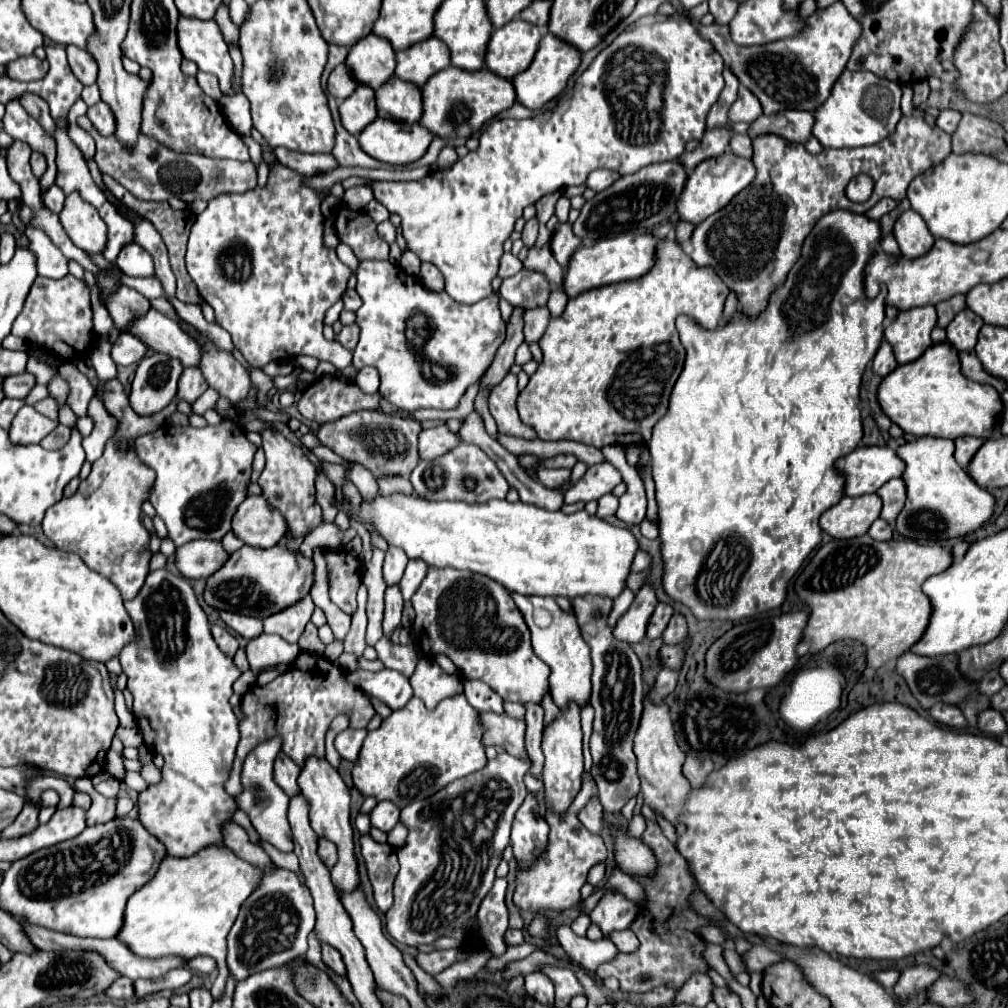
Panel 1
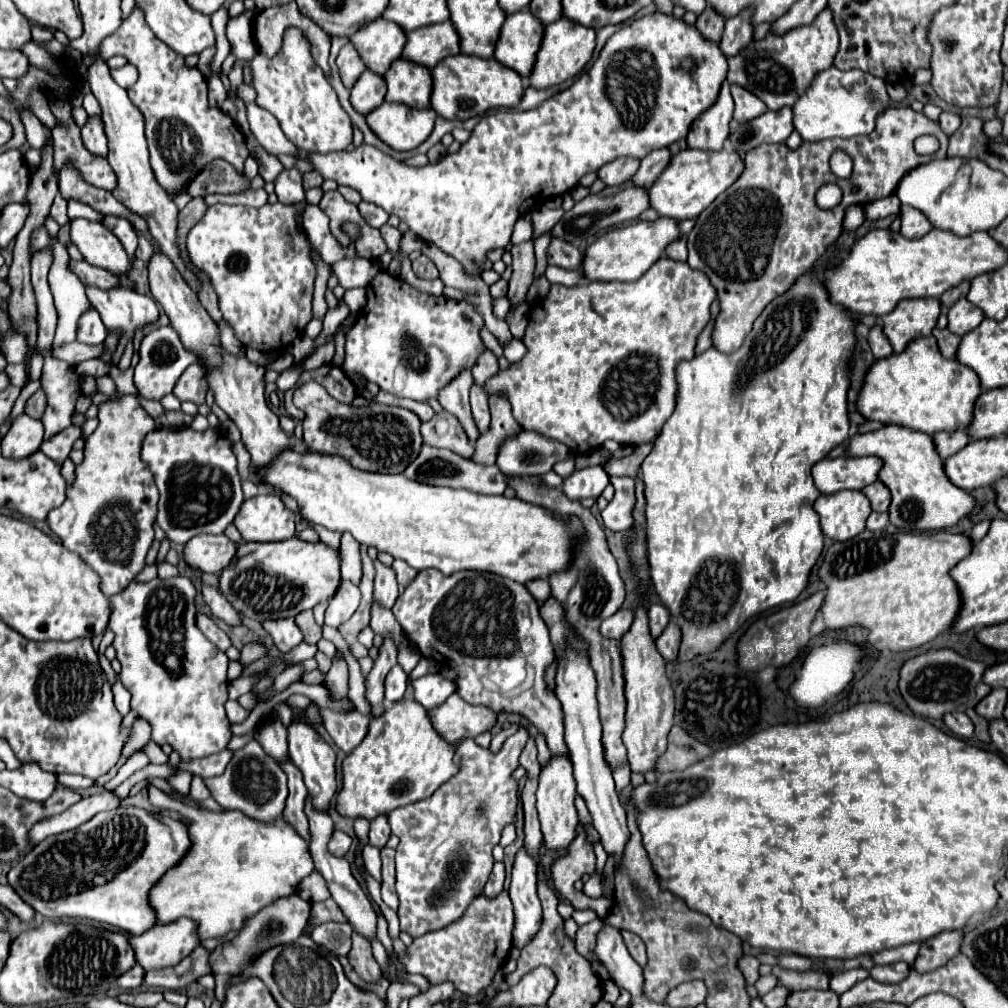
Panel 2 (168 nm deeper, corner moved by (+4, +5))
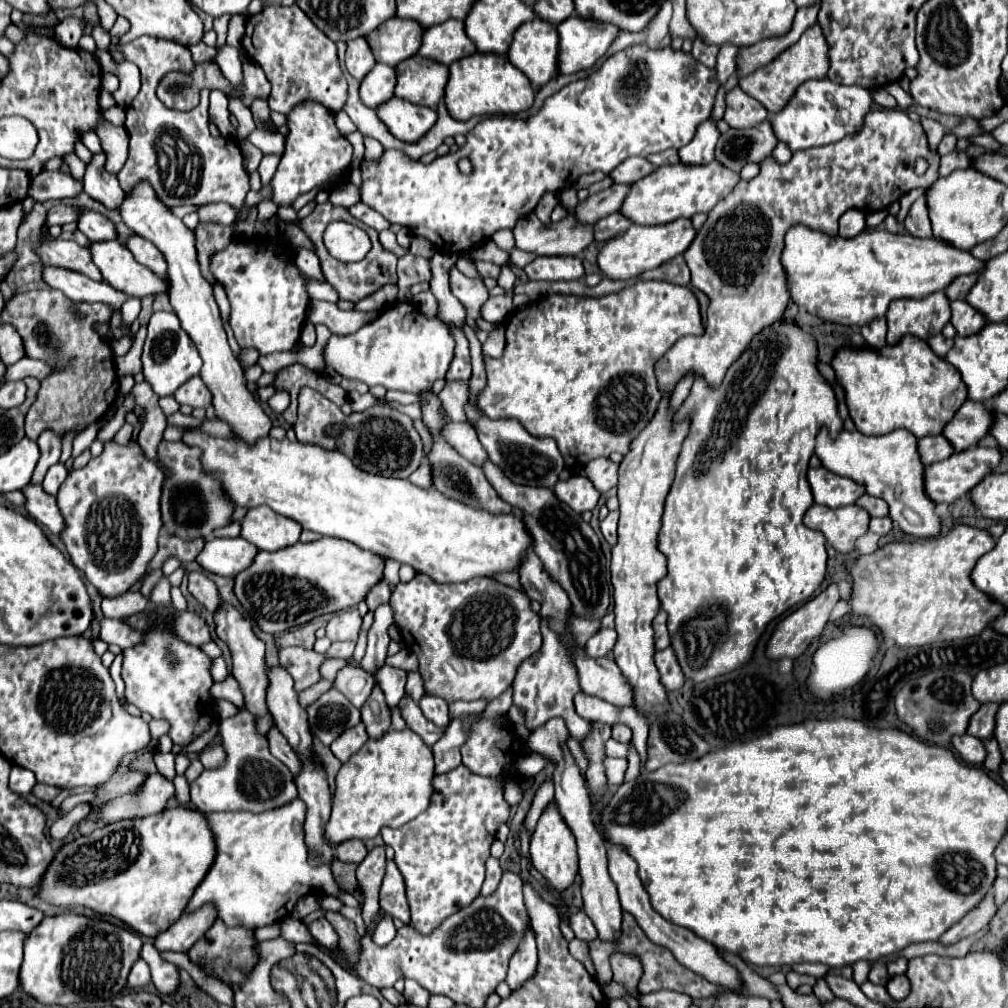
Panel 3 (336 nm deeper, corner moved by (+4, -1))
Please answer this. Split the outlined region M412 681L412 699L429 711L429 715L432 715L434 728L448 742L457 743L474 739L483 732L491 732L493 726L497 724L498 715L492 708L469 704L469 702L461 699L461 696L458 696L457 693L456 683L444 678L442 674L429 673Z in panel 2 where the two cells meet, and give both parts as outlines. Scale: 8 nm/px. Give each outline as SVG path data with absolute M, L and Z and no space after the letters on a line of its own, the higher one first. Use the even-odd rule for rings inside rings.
M440 673L425 674L412 681L412 699L428 711L434 710L435 707L443 704L448 696L457 692L456 683L444 678Z
M457 692L448 696L443 704L430 710L429 715L432 715L433 726L441 737L452 743L491 732L498 719L492 708L469 704Z

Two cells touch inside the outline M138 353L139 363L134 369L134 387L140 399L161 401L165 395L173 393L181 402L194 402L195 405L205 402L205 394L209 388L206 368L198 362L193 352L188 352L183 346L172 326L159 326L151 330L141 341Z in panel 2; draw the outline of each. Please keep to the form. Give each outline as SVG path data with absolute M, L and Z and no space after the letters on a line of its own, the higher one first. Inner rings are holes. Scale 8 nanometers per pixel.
M170 325L151 330L141 341L138 353L139 363L134 369L134 387L137 389L138 397L144 400L161 401L165 395L172 393L183 371L198 362L197 356L193 355L193 352L188 352L176 330Z
M199 362L191 364L172 390L173 395L181 402L194 402L201 405L205 402L209 381L206 376L206 368Z

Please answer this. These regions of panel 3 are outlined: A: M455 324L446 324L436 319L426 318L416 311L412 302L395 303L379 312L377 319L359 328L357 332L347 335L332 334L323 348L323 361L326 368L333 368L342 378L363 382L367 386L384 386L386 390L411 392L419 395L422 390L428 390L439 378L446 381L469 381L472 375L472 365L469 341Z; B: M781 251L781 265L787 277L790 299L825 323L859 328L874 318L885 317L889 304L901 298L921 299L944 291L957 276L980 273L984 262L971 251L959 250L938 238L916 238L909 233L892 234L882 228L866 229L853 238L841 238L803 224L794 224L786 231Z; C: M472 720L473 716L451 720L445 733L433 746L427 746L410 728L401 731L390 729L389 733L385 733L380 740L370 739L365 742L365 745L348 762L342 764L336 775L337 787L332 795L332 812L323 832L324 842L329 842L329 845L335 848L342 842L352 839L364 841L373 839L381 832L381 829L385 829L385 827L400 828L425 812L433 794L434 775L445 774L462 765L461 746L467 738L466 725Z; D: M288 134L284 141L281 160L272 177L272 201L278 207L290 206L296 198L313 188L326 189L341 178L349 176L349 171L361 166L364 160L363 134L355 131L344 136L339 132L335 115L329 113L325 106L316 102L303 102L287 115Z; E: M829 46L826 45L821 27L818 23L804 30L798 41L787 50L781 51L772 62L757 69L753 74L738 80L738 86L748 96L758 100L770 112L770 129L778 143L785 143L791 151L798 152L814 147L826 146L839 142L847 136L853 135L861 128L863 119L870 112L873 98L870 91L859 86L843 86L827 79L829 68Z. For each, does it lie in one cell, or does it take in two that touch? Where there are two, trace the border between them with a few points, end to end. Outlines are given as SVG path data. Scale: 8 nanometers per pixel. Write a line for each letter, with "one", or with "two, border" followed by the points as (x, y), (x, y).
A: two, border (446, 324), (445, 326), (454, 341), (452, 359), (445, 372), (446, 378)
B: one
C: two, border (430, 746), (433, 760), (434, 774)
D: two, border (346, 136), (353, 150), (351, 161), (348, 165), (350, 169)
E: two, border (826, 79), (803, 81), (794, 90), (786, 104), (779, 111), (771, 115)

